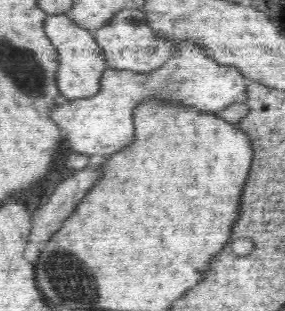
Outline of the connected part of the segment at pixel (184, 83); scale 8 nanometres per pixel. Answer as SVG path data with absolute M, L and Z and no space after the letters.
M175 43L172 58L162 67L151 72L140 73L128 70L108 68L100 78L100 91L92 97L68 100L67 103L56 105L49 113L50 119L65 133L63 135L64 150L84 155L109 156L119 149L130 145L134 139L133 111L134 108L148 98L156 98L158 102L174 102L184 104L188 108L196 108L202 112L216 113L232 103L243 101L247 93L246 79L238 69L231 70L227 65L220 65L217 61L206 56L204 48L197 43Z

